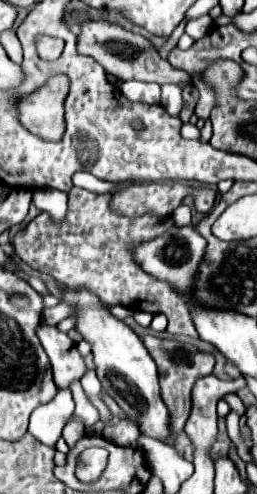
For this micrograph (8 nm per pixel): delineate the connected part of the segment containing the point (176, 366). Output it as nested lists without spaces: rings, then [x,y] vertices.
[[[146,335],[146,337],[142,337],[142,341],[144,341],[144,347],[148,349],[148,353],[152,355],[154,363],[158,365],[160,395],[162,395],[162,401],[166,403],[166,407],[168,407],[170,429],[172,429],[172,435],[176,437],[178,431],[184,429],[184,423],[190,415],[190,407],[192,407],[190,391],[192,391],[198,377],[204,377],[204,375],[212,373],[214,355],[200,351],[196,345],[178,343],[178,341],[164,341],[164,339],[158,339],[154,335]]]

